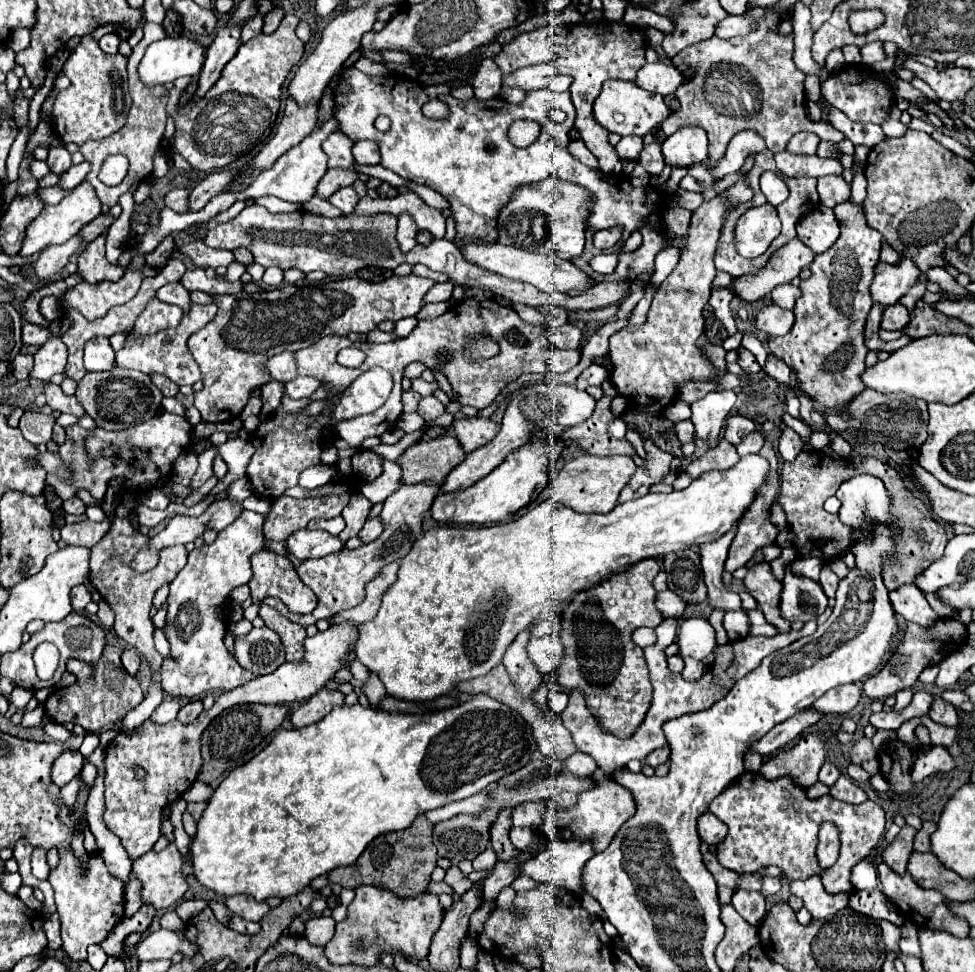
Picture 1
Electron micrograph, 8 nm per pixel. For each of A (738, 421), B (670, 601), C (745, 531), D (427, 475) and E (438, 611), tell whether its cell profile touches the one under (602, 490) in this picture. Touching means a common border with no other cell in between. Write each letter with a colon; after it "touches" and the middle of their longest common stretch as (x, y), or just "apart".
A: apart
B: apart
C: apart
D: apart
E: touches (582, 512)

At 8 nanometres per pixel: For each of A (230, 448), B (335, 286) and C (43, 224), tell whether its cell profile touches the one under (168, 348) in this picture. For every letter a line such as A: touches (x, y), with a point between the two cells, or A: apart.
A: apart
B: touches (192, 334)
C: apart

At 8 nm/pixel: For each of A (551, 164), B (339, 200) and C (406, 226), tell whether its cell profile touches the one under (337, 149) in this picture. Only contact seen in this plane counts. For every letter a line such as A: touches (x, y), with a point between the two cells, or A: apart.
A: touches (346, 135)
B: apart
C: apart

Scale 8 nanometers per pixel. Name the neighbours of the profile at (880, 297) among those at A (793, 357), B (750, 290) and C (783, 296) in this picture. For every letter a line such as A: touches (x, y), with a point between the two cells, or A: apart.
A: touches (870, 283)
B: apart
C: apart

